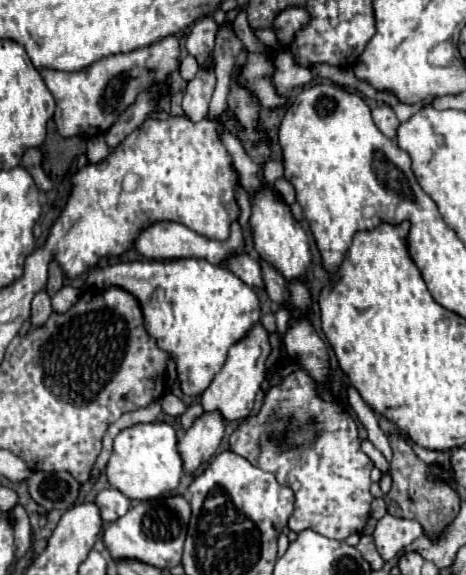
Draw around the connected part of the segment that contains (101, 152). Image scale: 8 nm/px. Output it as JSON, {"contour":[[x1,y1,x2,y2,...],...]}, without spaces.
{"contour":[[94,136,88,140,88,158,90,162,102,162,110,154,108,144,104,142,104,136]]}

